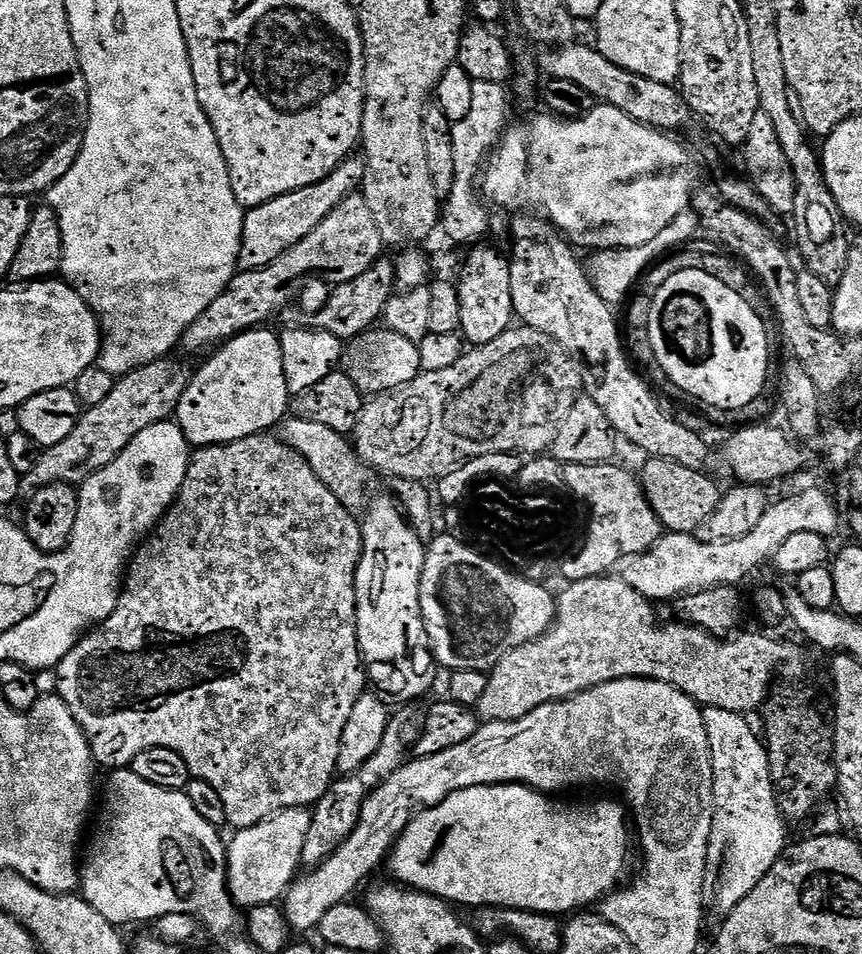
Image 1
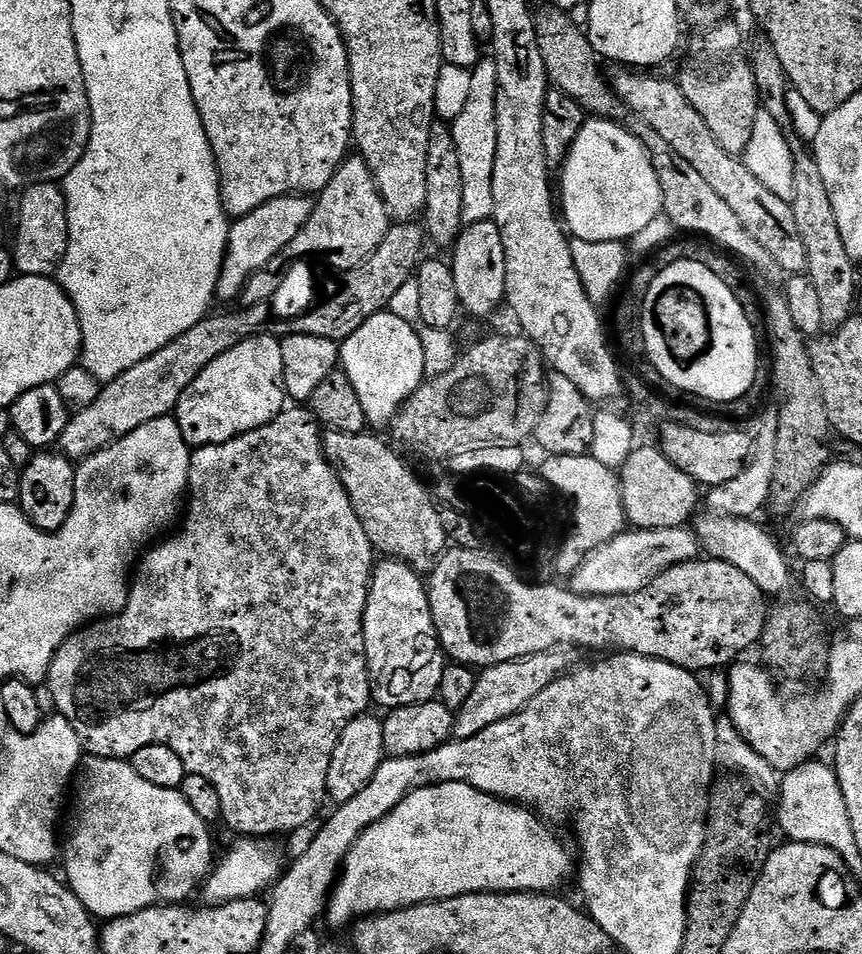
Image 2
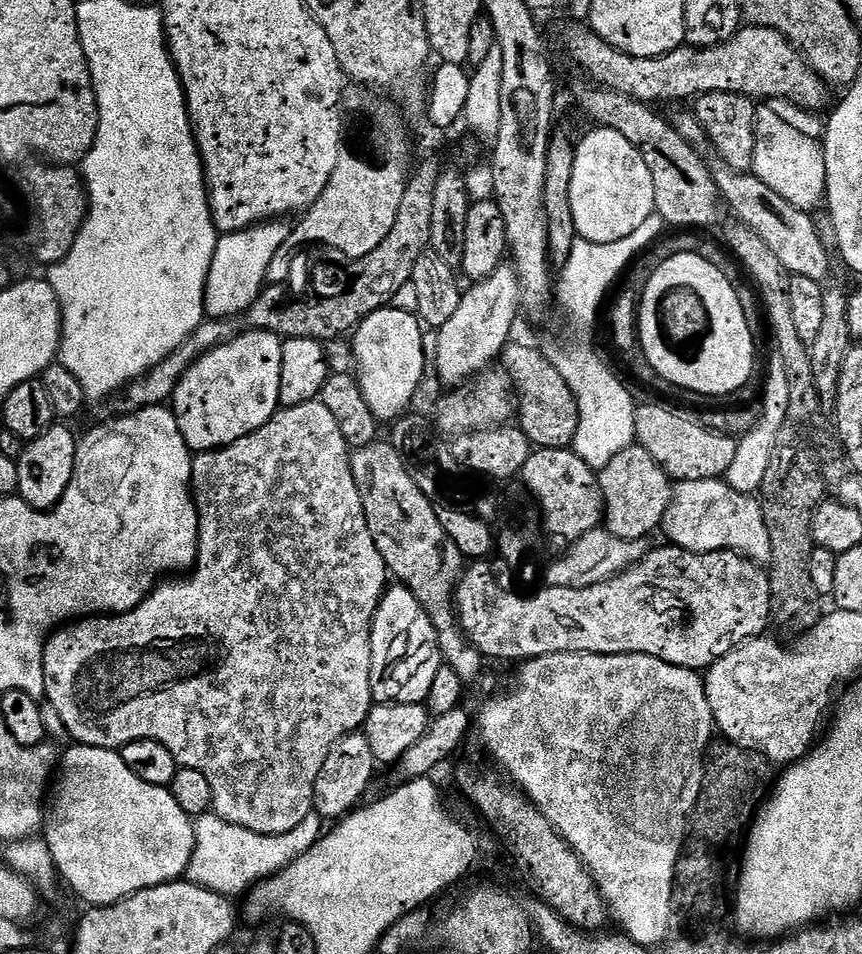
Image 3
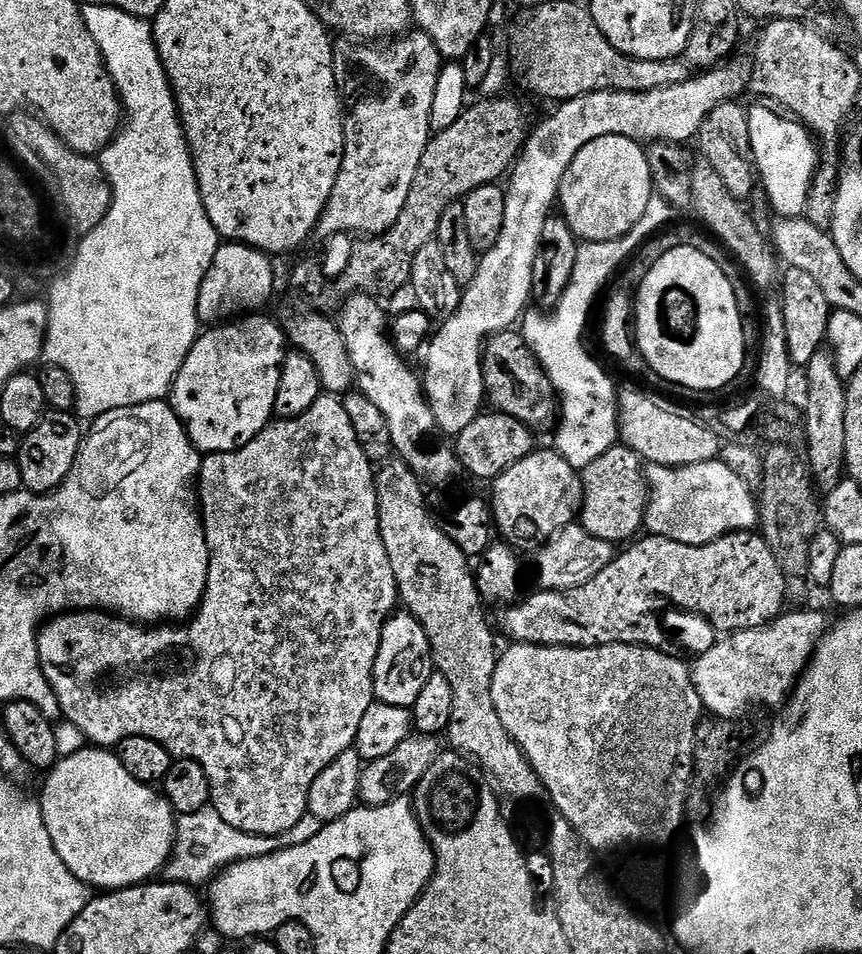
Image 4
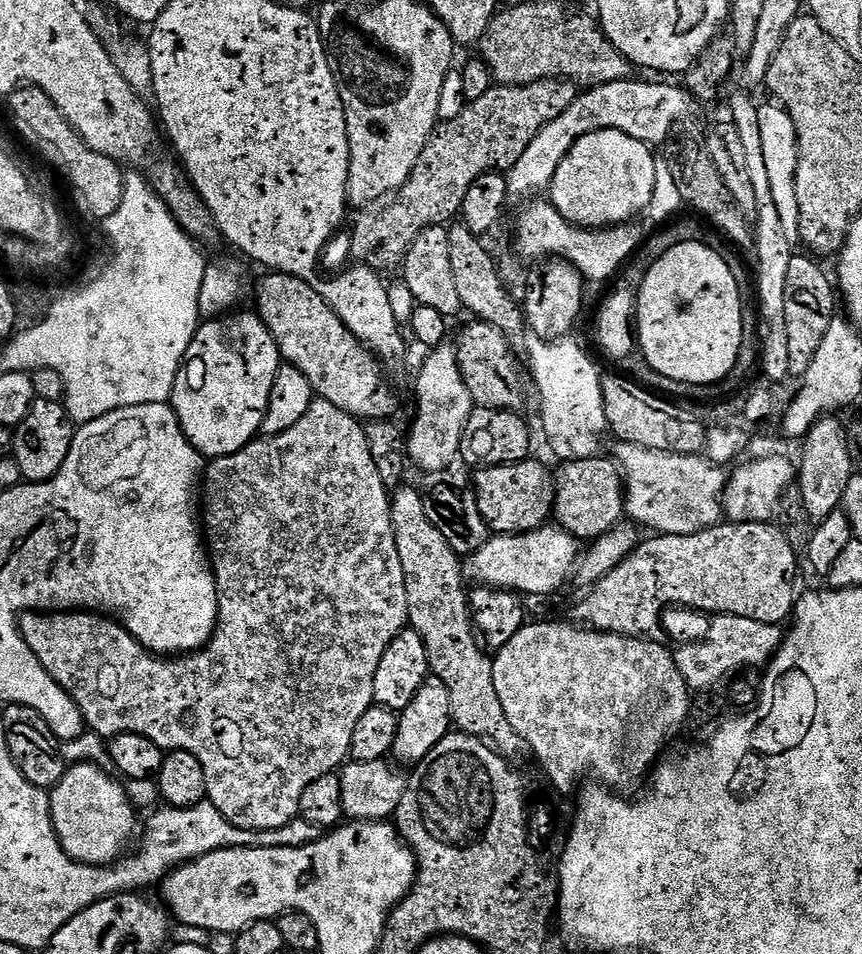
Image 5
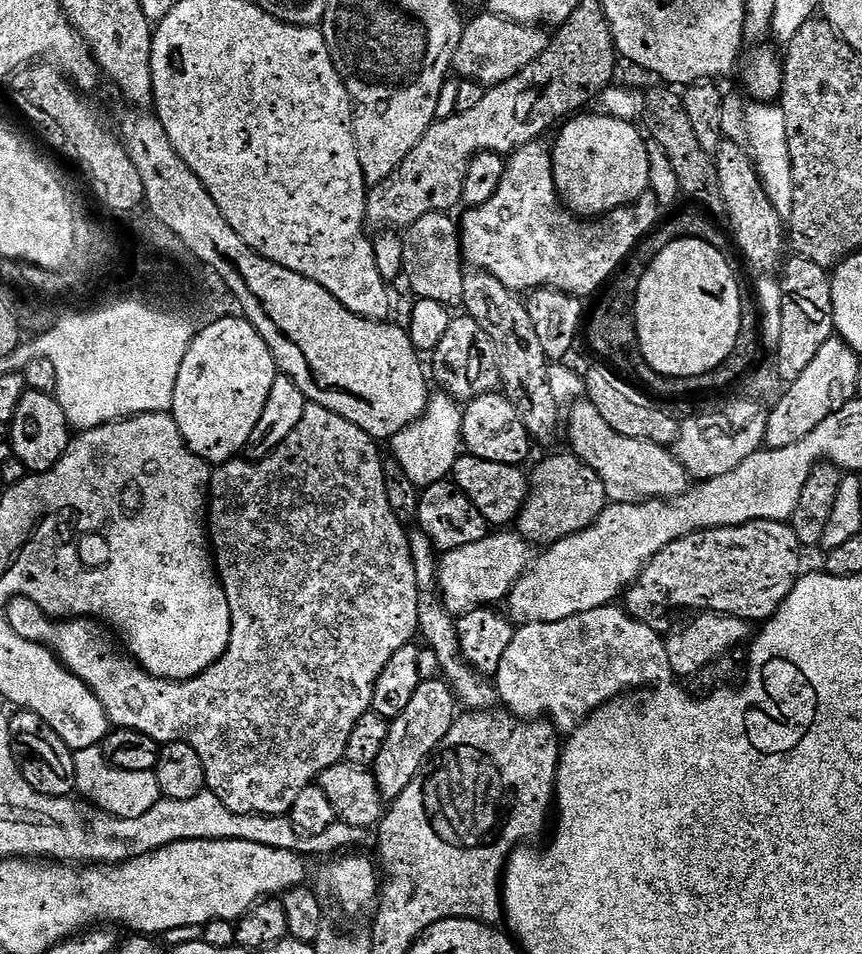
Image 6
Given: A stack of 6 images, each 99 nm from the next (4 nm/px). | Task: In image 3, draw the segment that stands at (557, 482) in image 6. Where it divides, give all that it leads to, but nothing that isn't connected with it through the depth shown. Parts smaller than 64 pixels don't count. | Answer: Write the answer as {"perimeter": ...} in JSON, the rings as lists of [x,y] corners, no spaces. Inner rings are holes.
{"perimeter":[[[633,446],[622,450],[622,454],[610,458],[608,465],[599,469],[598,475],[606,509],[606,531],[614,534],[614,538],[643,540],[663,525],[674,484],[644,448]]]}

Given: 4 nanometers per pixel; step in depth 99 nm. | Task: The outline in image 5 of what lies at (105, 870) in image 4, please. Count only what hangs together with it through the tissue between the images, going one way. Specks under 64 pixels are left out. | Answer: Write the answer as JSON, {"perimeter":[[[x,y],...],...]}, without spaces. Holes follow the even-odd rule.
{"perimeter":[[[73,763],[51,789],[54,830],[71,860],[80,864],[112,866],[129,851],[128,843],[136,832],[138,812],[128,797],[127,787],[119,782],[111,771],[96,764]]]}

